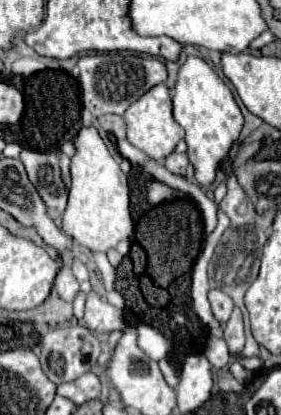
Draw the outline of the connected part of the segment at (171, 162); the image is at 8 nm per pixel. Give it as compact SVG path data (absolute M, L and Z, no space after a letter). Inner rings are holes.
M171 153L171 155L163 161L163 165L167 167L167 171L171 171L171 173L175 173L175 175L185 175L185 169L187 169L189 161L187 161L187 155L185 155L185 153Z

